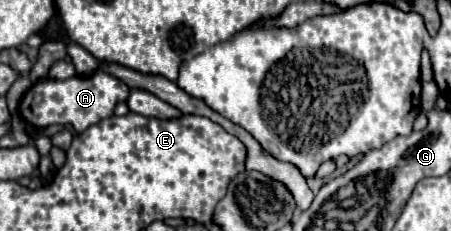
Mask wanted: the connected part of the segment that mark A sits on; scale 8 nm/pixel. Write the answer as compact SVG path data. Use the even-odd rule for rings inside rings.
M96 71L96 75L90 77L70 77L64 81L44 79L40 83L34 83L26 93L22 103L22 117L38 129L60 123L60 125L72 125L76 133L82 133L100 119L110 117L114 105L126 101L126 97L128 97L128 87L120 79L104 71Z

